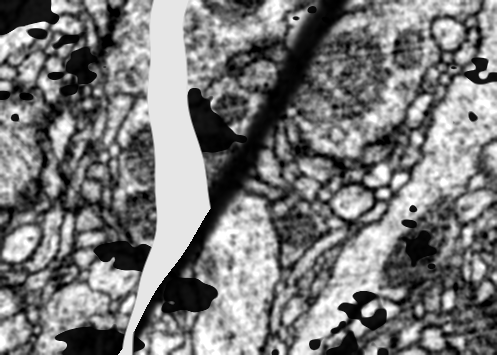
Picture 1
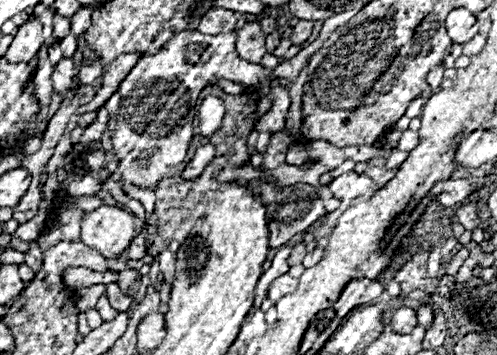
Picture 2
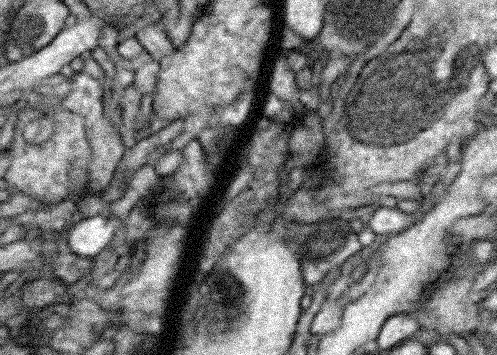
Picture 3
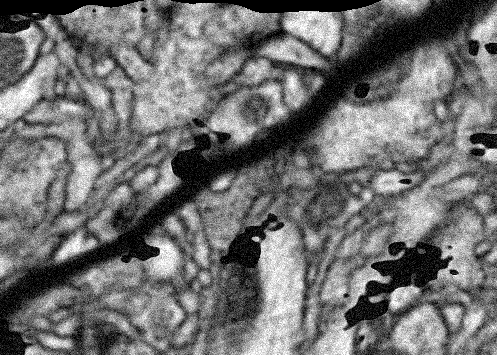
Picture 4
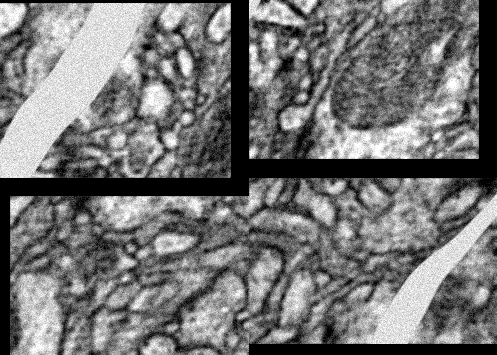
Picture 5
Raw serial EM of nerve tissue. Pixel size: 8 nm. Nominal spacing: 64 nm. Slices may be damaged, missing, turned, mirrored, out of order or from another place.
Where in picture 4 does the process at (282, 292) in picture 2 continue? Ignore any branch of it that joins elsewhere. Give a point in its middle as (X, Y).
(336, 291)

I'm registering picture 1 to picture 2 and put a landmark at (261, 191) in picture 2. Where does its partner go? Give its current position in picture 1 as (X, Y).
(261, 208)

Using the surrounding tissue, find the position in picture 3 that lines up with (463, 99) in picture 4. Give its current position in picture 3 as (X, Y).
(480, 147)

